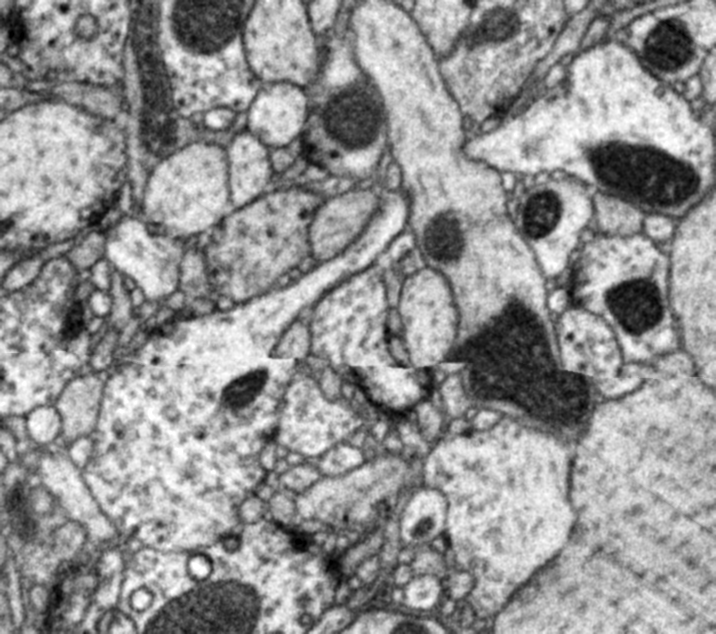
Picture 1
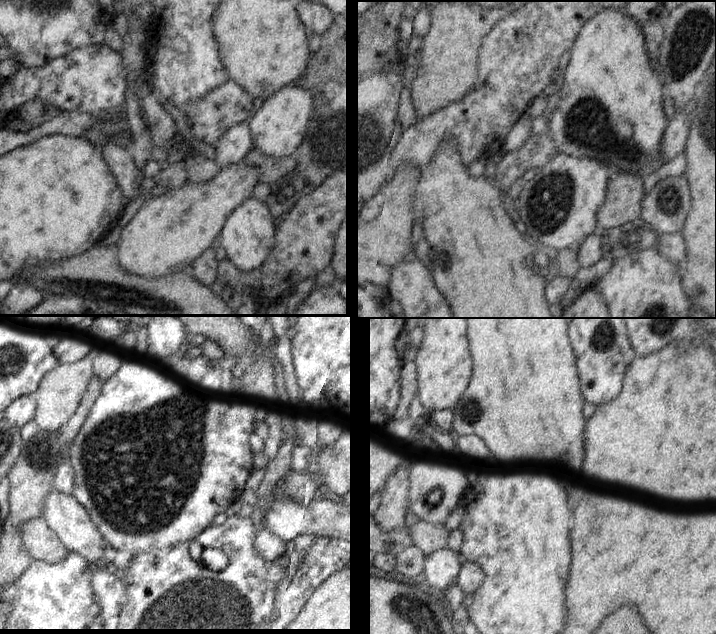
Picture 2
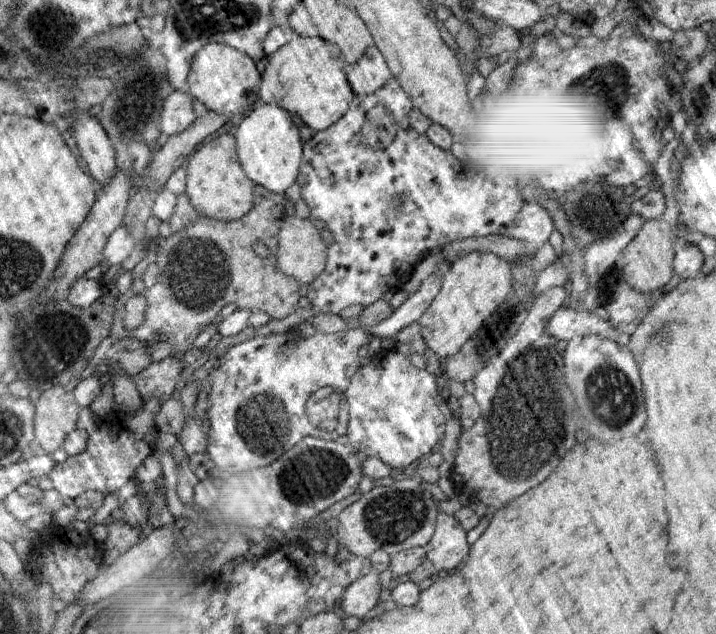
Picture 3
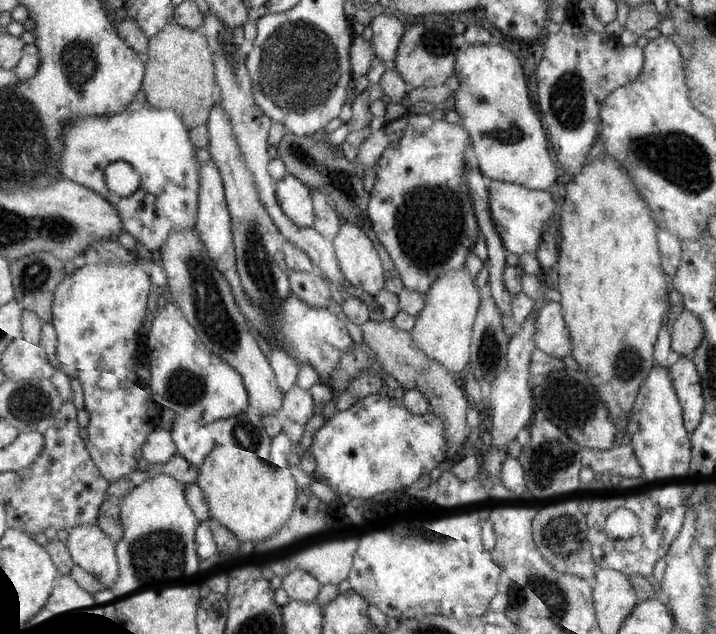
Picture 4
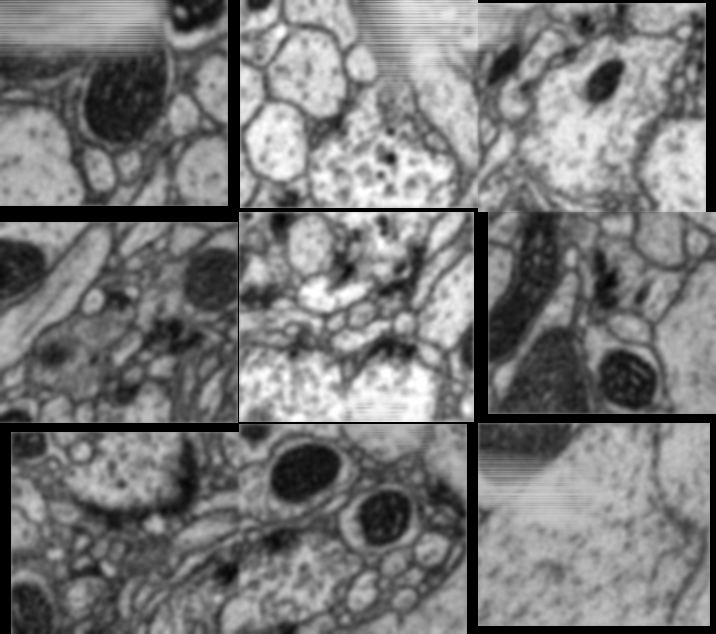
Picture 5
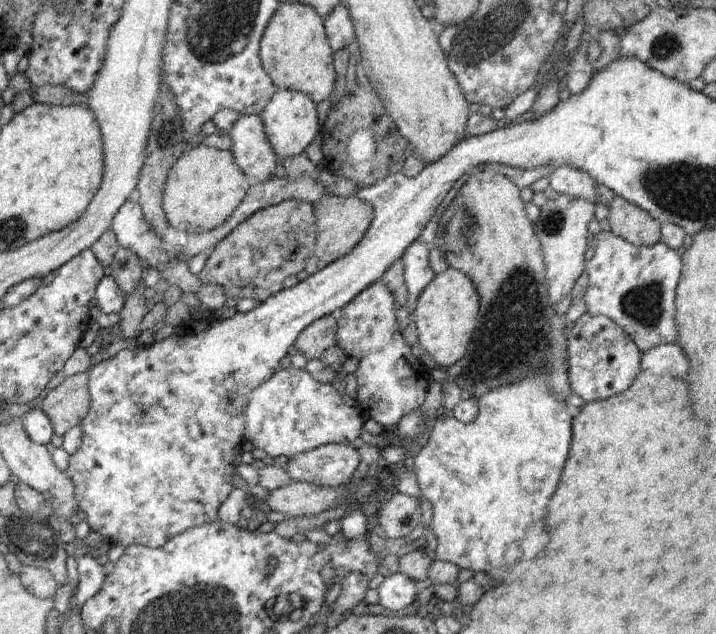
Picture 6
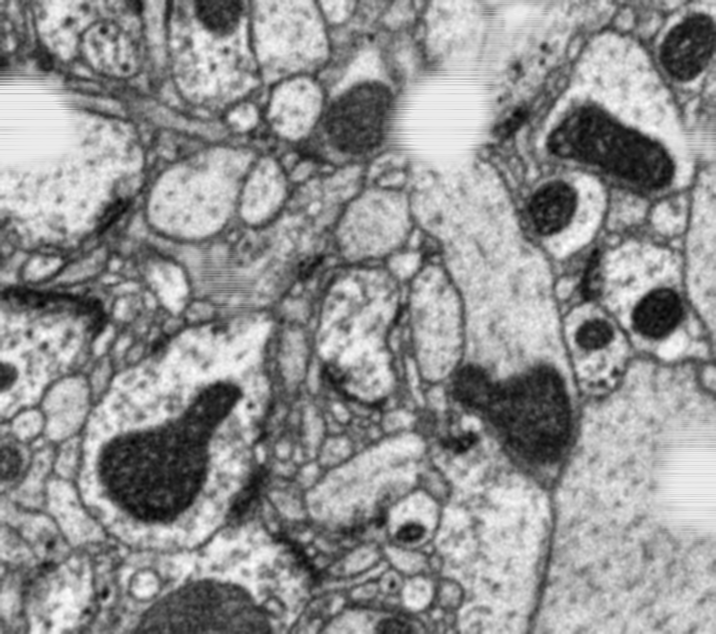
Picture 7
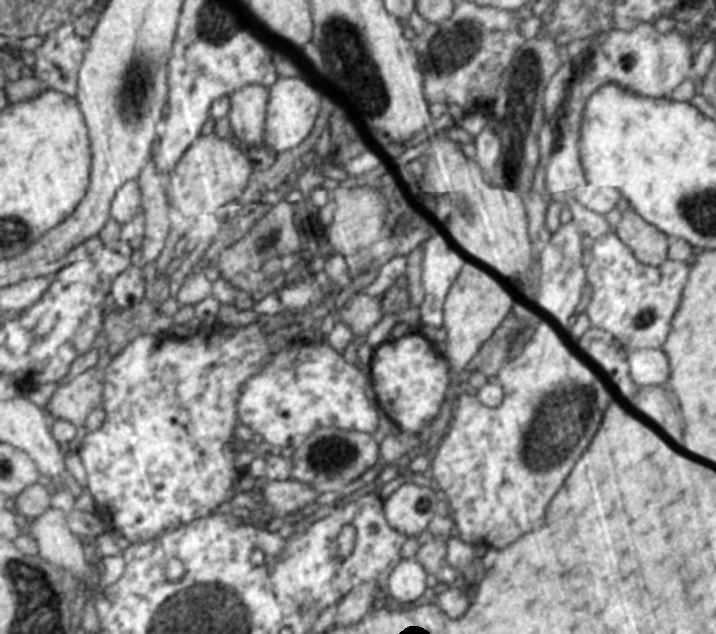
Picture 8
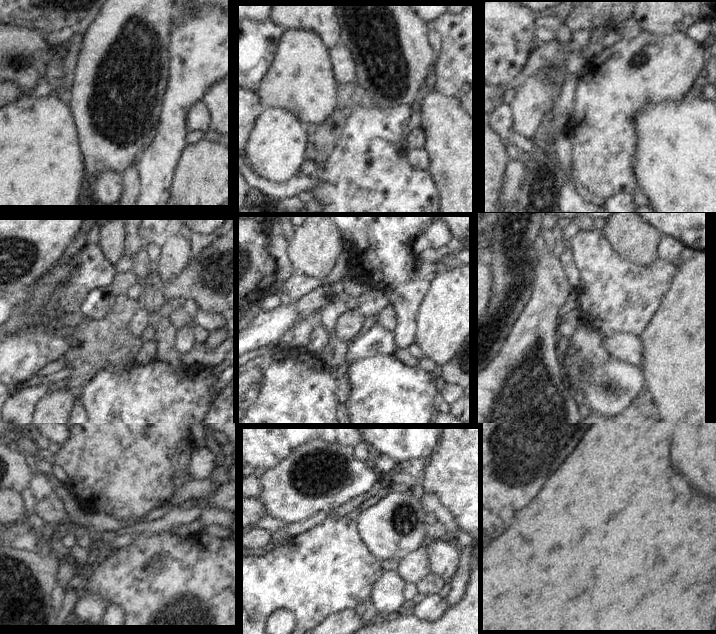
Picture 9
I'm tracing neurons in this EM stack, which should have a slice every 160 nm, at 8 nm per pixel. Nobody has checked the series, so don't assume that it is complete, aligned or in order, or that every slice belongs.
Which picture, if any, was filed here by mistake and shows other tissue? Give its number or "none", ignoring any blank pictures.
4

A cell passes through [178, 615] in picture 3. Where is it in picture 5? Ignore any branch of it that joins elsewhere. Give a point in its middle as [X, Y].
[298, 575]

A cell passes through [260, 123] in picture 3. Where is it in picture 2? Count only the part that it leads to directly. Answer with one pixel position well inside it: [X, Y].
[283, 121]

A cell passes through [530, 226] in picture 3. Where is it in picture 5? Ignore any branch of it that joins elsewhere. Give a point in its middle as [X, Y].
[500, 230]

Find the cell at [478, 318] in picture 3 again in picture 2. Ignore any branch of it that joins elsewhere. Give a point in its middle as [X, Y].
[444, 364]

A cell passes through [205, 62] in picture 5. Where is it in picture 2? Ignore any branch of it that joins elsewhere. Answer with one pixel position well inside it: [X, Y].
[248, 235]

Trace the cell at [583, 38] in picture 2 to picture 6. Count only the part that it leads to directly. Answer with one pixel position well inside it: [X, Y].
[157, 458]

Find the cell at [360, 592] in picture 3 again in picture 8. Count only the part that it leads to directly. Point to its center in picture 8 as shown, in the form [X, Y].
[409, 580]

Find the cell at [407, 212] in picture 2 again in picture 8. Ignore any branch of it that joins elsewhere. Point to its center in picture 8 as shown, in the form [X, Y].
[360, 212]

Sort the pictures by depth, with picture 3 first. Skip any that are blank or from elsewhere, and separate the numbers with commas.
3, 5, 9, 8, 6, 1, 7, 2

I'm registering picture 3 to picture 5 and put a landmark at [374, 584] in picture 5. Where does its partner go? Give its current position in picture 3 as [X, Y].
[385, 583]

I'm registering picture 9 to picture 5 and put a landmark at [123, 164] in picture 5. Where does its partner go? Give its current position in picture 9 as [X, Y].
[123, 163]

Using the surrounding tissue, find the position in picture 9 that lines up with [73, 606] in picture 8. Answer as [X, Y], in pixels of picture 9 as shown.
[54, 601]

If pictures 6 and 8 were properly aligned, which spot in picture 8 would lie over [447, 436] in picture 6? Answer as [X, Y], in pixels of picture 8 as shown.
[467, 426]

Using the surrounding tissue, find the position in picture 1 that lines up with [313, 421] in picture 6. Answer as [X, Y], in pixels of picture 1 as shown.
[326, 422]

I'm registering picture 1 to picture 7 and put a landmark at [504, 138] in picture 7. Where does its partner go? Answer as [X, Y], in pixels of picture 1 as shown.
[491, 137]

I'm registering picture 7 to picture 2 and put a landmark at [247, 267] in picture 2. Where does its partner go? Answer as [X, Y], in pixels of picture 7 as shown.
[266, 240]

